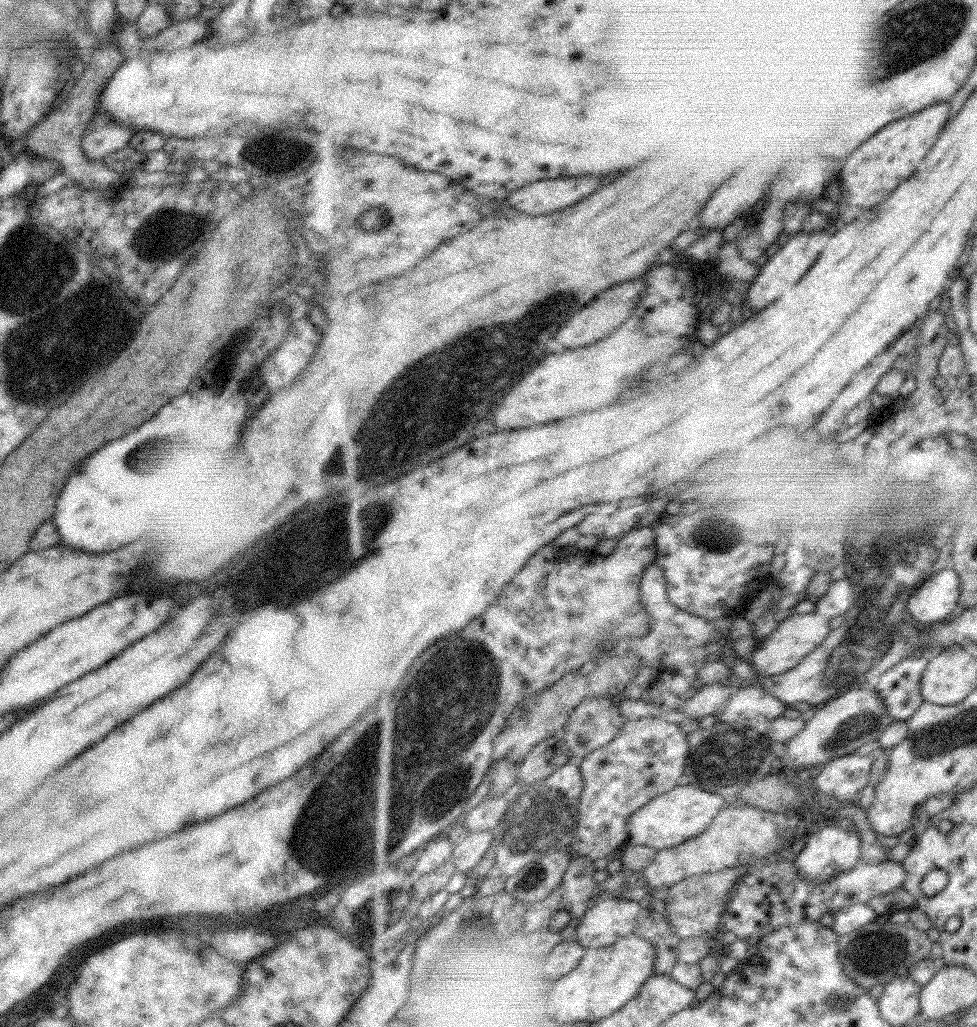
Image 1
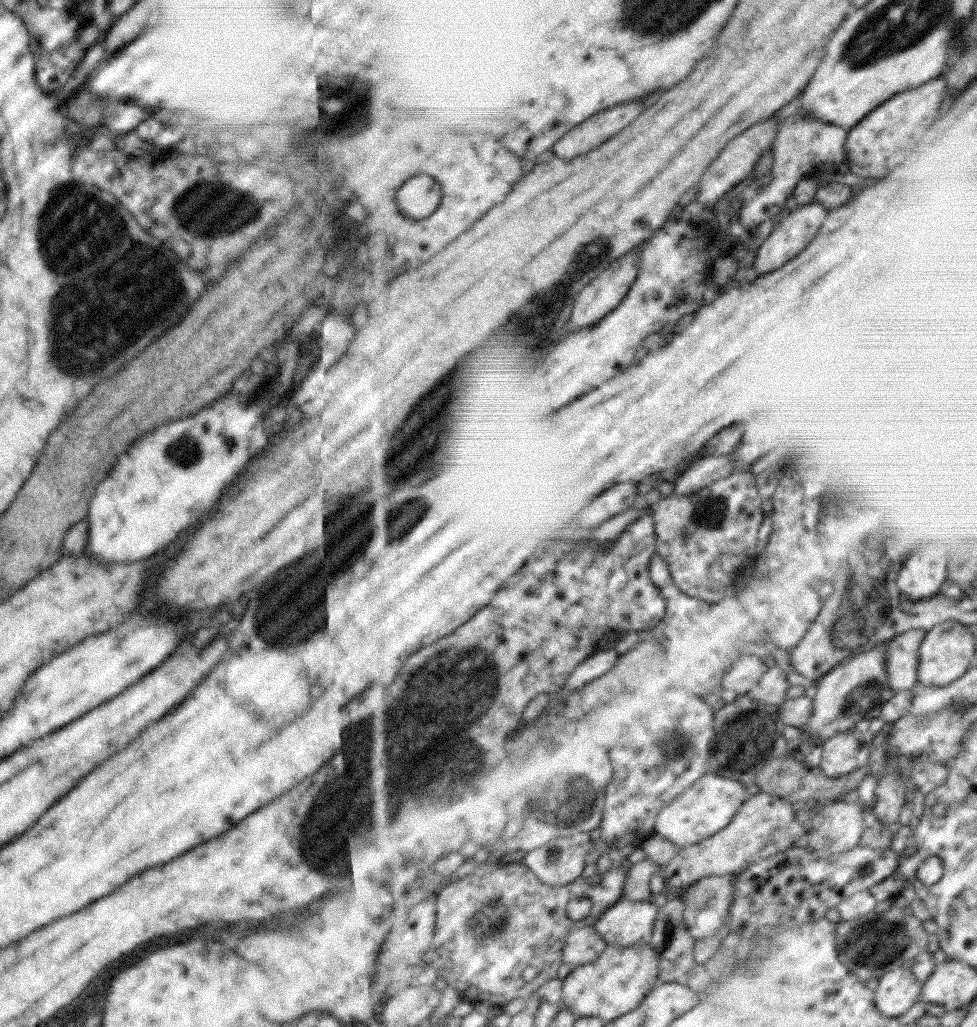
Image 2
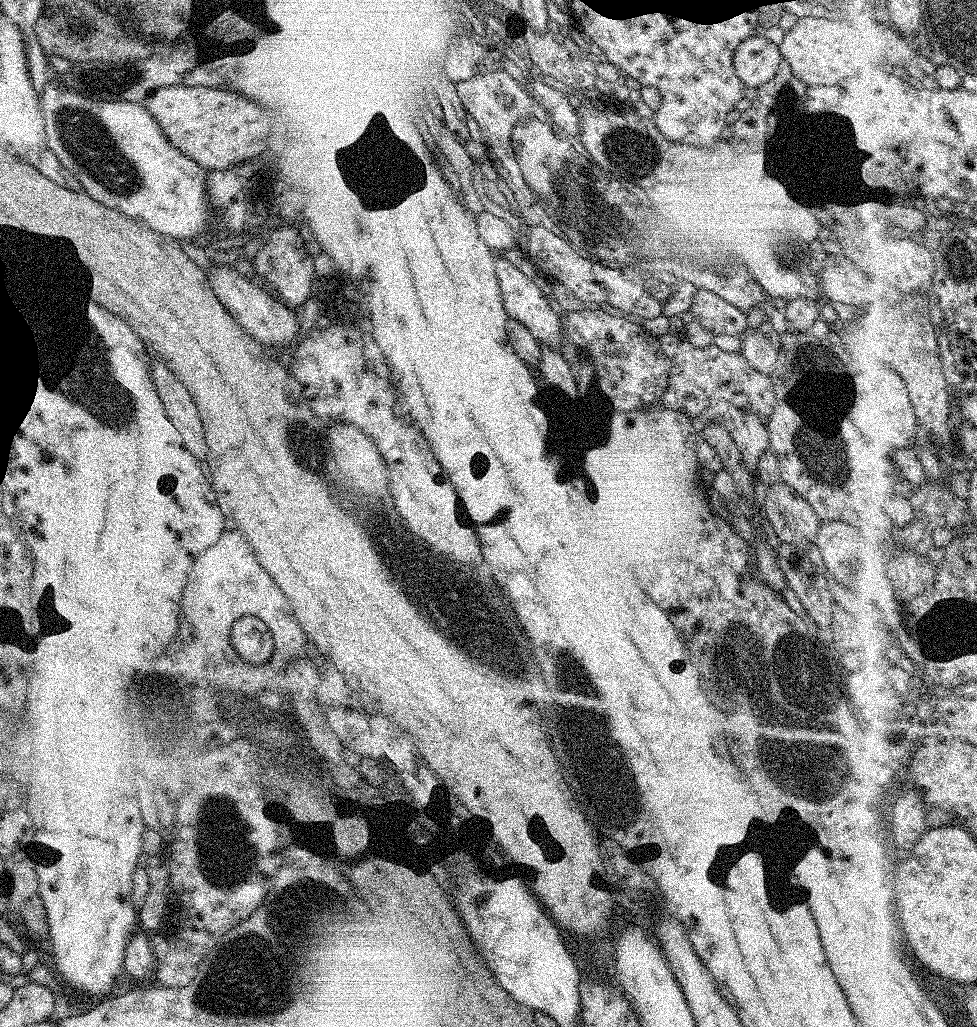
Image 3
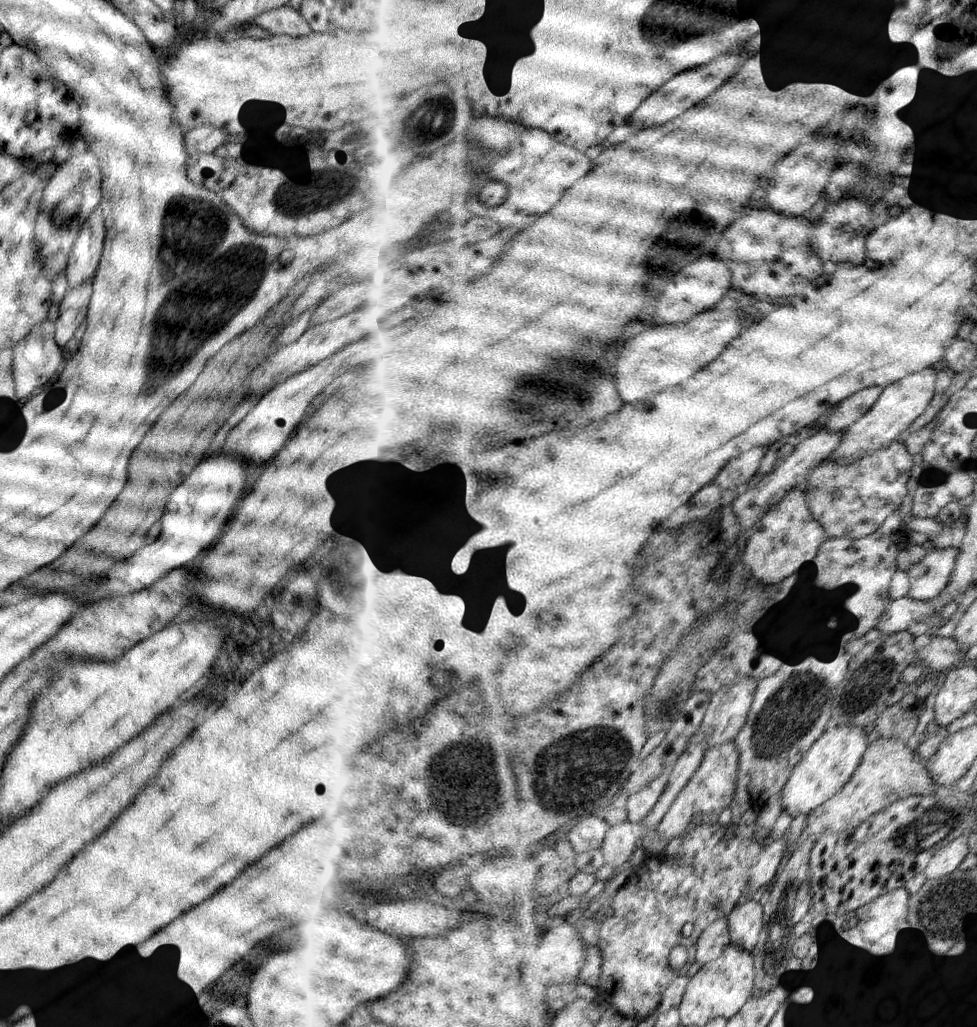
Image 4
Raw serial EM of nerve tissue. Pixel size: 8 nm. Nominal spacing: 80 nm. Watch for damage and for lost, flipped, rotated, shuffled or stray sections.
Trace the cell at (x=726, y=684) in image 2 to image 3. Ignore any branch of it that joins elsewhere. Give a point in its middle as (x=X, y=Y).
(x=759, y=351)

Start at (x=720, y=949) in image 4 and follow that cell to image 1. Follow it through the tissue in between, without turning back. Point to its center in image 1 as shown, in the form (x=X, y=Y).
(x=564, y=960)

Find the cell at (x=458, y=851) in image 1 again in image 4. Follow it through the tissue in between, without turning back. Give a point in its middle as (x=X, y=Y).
(x=622, y=840)

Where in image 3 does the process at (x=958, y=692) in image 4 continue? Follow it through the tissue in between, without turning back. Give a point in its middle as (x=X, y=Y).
(x=844, y=282)

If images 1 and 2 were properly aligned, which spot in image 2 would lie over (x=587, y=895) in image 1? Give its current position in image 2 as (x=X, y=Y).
(x=604, y=889)

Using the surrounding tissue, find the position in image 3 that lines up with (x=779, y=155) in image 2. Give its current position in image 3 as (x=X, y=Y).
(x=233, y=239)

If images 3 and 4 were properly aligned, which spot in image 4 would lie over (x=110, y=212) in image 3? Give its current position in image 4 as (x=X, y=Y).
(x=915, y=33)

